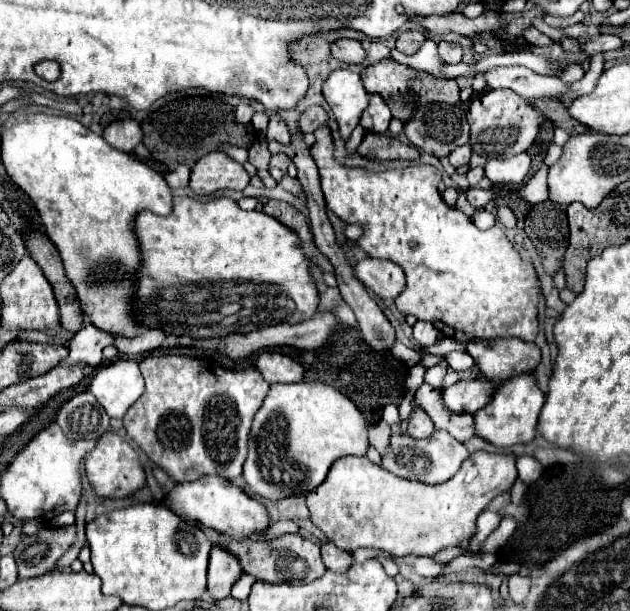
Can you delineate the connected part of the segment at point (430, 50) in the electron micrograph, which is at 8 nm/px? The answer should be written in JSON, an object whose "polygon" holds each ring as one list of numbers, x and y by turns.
{"polygon":[[427,39,427,41,423,43,423,47,421,47,415,55,403,55,403,53,399,53,397,49,393,49,393,51,391,51,391,59,395,59,397,63,401,63,401,65,405,65,405,67,409,67,409,69,435,75,437,79,449,79,449,77,443,73,445,63,443,63,443,59,439,59,437,41,433,41,433,39]]}

